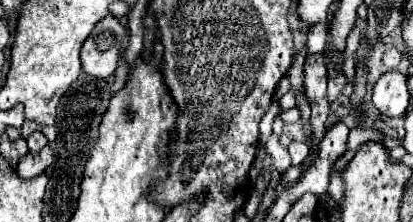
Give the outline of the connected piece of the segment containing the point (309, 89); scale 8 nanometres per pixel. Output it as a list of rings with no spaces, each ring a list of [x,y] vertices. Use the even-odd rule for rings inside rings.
[[[322,53],[310,55],[306,59],[306,77],[304,77],[304,93],[308,97],[310,109],[312,109],[312,127],[314,127],[314,145],[312,151],[318,151],[318,141],[324,137],[324,121],[330,113],[330,103],[326,97],[326,85],[328,85],[328,73]]]

